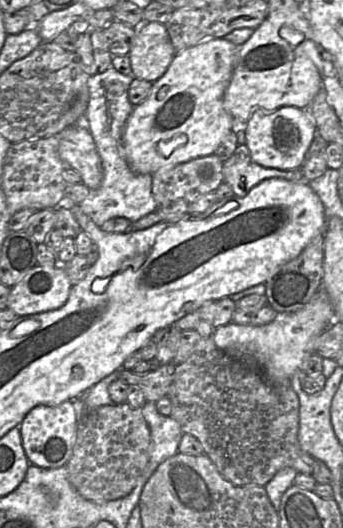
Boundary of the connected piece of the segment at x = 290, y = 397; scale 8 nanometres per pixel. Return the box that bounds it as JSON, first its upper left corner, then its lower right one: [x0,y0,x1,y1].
[167,337,315,486]

